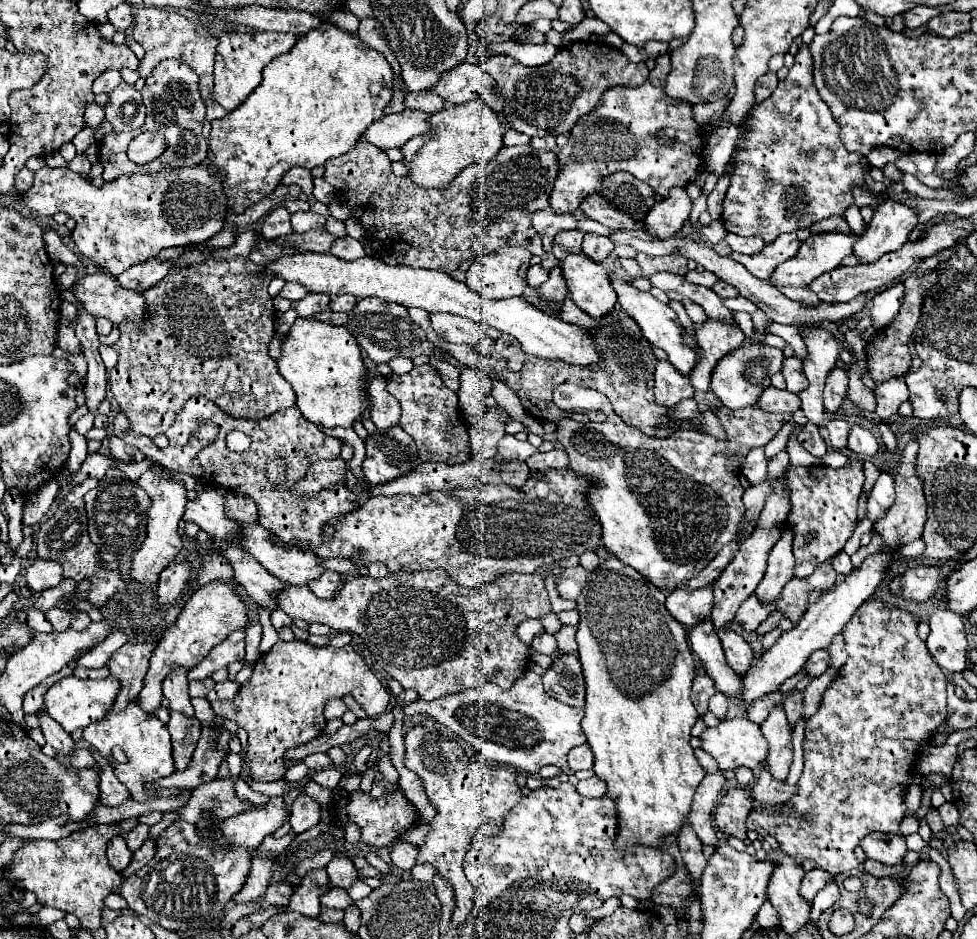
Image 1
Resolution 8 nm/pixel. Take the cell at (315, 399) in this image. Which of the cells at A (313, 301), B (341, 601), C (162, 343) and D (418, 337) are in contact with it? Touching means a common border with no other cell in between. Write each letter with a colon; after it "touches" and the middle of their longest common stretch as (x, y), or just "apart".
A: touches (306, 317)
B: apart
C: touches (286, 381)
D: touches (353, 336)

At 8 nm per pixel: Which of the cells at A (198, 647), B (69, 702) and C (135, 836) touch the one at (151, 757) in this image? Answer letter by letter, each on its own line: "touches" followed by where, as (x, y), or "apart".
A: touches (142, 709)
B: touches (98, 721)
C: apart

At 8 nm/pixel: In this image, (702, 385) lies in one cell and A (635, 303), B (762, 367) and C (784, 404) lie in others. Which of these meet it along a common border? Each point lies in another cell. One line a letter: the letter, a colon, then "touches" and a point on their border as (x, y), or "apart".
A: touches (693, 365)
B: touches (721, 359)
C: apart

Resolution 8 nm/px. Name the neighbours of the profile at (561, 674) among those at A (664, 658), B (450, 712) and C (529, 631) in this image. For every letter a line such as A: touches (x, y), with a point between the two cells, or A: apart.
A: touches (584, 678)
B: touches (556, 698)
C: apart

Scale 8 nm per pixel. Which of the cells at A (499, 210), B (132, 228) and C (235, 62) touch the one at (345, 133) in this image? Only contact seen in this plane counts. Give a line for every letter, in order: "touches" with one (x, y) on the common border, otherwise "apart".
A: touches (341, 155)
B: touches (225, 196)
C: touches (261, 75)

